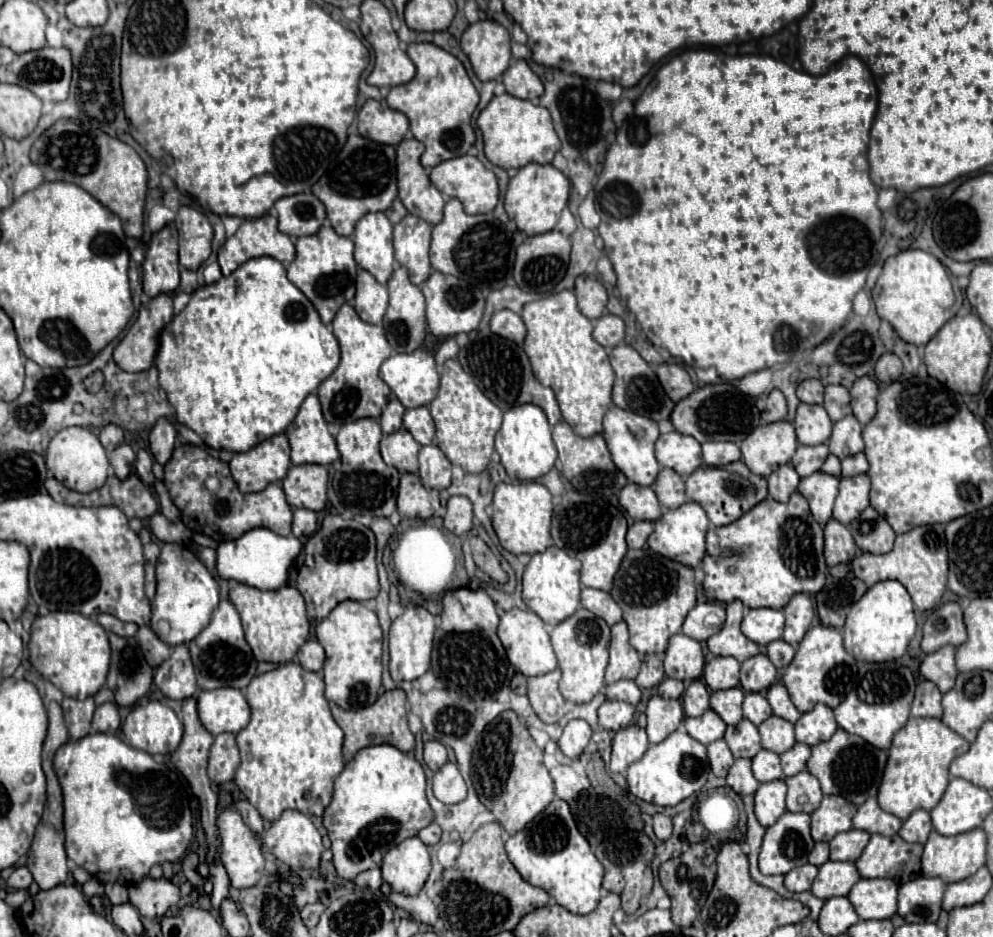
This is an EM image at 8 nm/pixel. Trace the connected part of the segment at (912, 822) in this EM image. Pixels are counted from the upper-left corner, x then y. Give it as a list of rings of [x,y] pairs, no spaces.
[[[915,810],[901,826],[899,836],[907,842],[925,842],[929,832],[933,830],[931,826],[931,816],[927,810]]]

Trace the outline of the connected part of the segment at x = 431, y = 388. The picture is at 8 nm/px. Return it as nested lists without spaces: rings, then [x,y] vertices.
[[[423,348],[387,358],[381,366],[381,378],[405,408],[429,406],[439,390],[435,360]]]

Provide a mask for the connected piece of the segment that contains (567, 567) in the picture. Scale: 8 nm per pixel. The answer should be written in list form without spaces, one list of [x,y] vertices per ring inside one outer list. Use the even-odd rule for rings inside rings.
[[[555,546],[547,548],[545,552],[533,554],[529,564],[525,566],[523,602],[543,620],[545,630],[549,634],[549,640],[551,640],[551,630],[559,622],[563,622],[565,618],[575,614],[575,610],[581,606],[581,600],[579,600],[579,592],[581,592],[579,570],[581,570],[579,560],[571,558],[567,552],[563,552],[561,548],[555,548]]]

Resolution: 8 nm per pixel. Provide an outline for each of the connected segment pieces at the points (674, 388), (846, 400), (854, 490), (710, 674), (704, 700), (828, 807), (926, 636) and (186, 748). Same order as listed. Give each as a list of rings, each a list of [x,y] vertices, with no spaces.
[[[661,364],[661,366],[657,366],[655,372],[657,372],[659,382],[663,384],[667,396],[671,396],[671,400],[675,400],[675,402],[683,400],[685,396],[689,396],[695,390],[695,384],[691,382],[687,370],[677,364]]]
[[[839,384],[825,386],[825,404],[823,406],[833,422],[845,418],[847,414],[851,414],[849,390],[845,386],[839,386]]]
[[[865,474],[843,478],[839,484],[839,494],[835,498],[833,518],[845,526],[859,518],[859,514],[869,506],[869,488],[871,480]]]
[[[717,656],[705,664],[705,684],[715,690],[727,690],[739,686],[739,668],[741,664],[735,658]]]
[[[693,680],[683,692],[683,710],[687,716],[701,716],[709,708],[709,690],[701,680]]]
[[[823,796],[821,806],[811,814],[811,836],[815,842],[831,842],[835,834],[851,830],[857,808],[843,796]]]
[[[947,602],[929,612],[923,626],[923,652],[937,652],[947,644],[961,646],[965,640],[967,630],[963,624],[963,608],[957,602]]]
[[[195,696],[183,700],[181,720],[183,720],[185,732],[179,748],[171,754],[171,762],[189,780],[193,794],[201,798],[207,790],[211,790],[211,782],[207,778],[207,756],[215,736],[203,728],[197,716]]]

